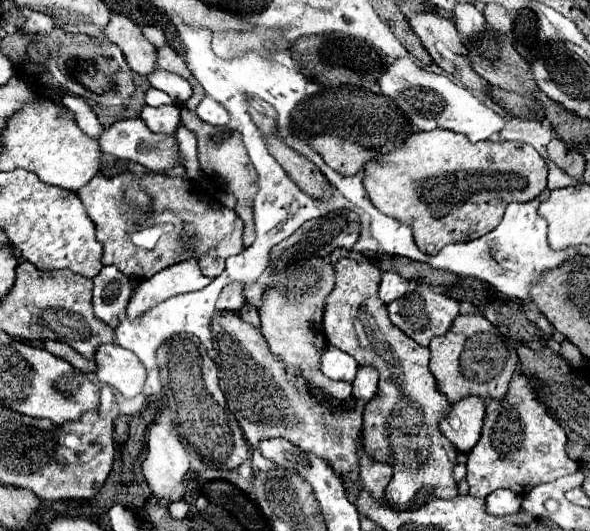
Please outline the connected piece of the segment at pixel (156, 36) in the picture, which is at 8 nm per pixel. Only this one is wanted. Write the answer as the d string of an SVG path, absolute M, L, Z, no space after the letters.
M142 27L142 33L146 39L150 39L154 45L166 45L166 39L164 39L164 33L158 29L158 27Z

